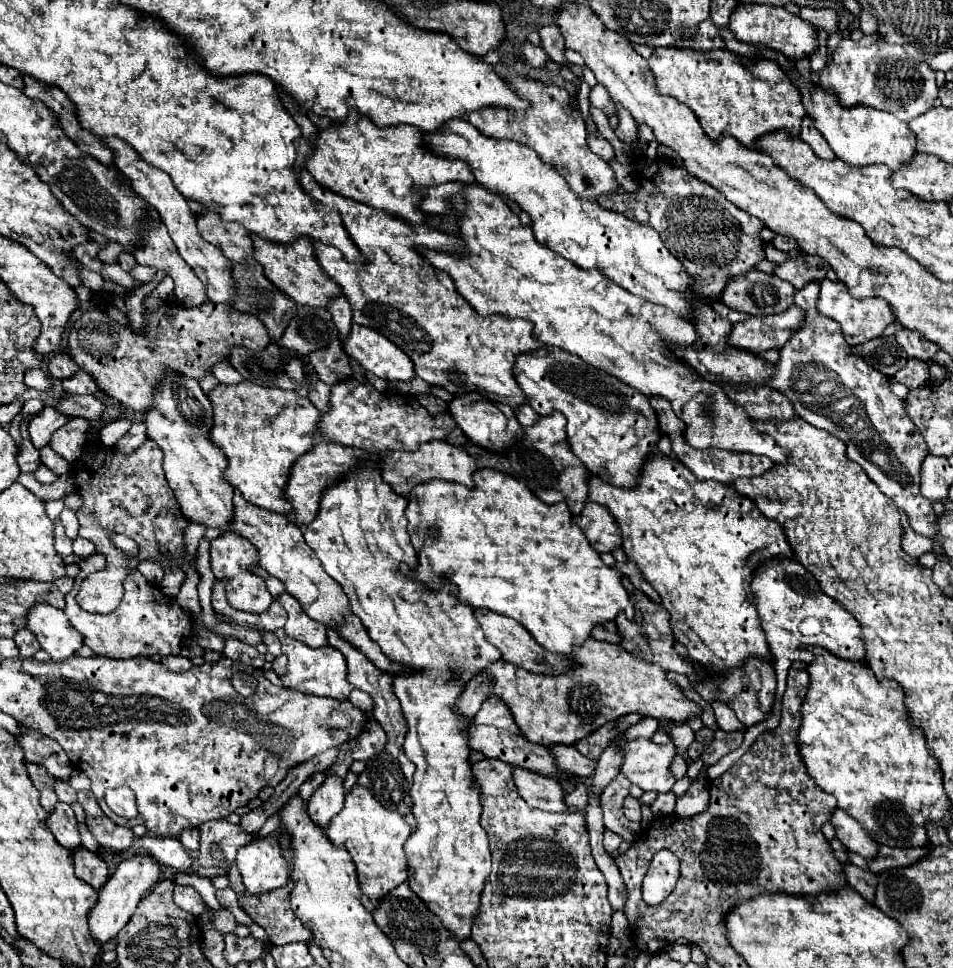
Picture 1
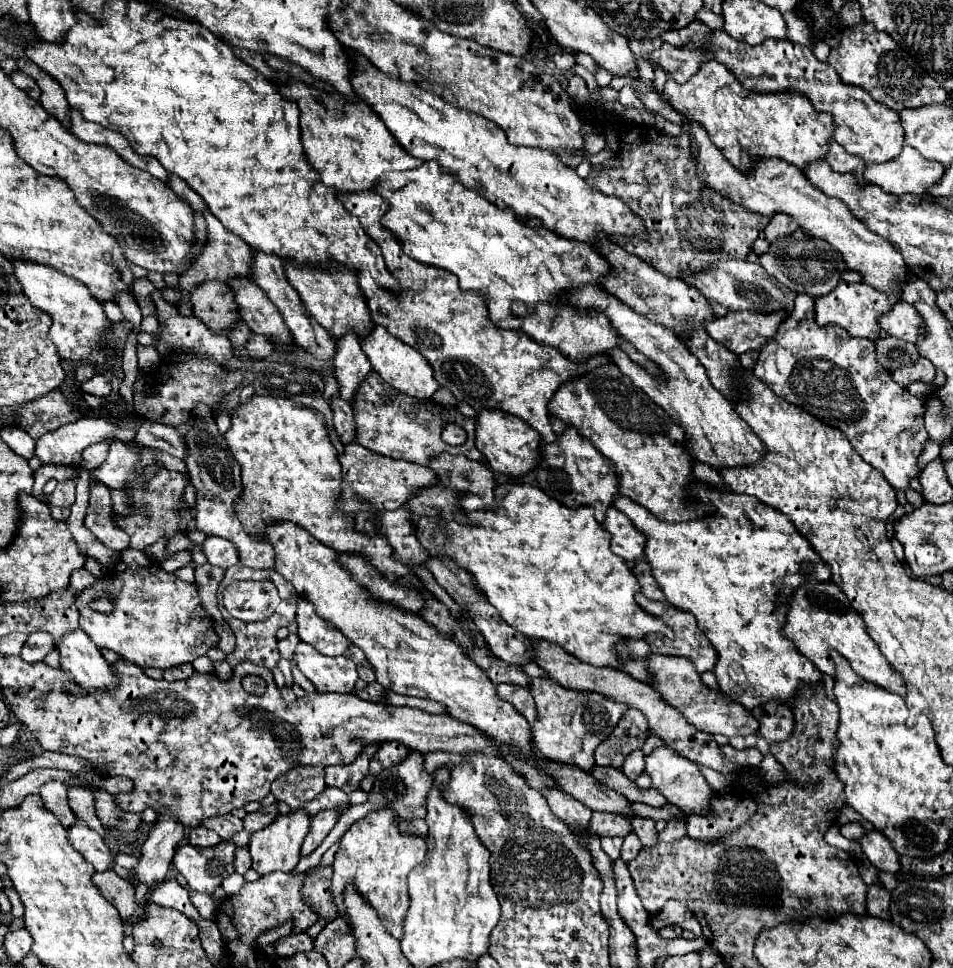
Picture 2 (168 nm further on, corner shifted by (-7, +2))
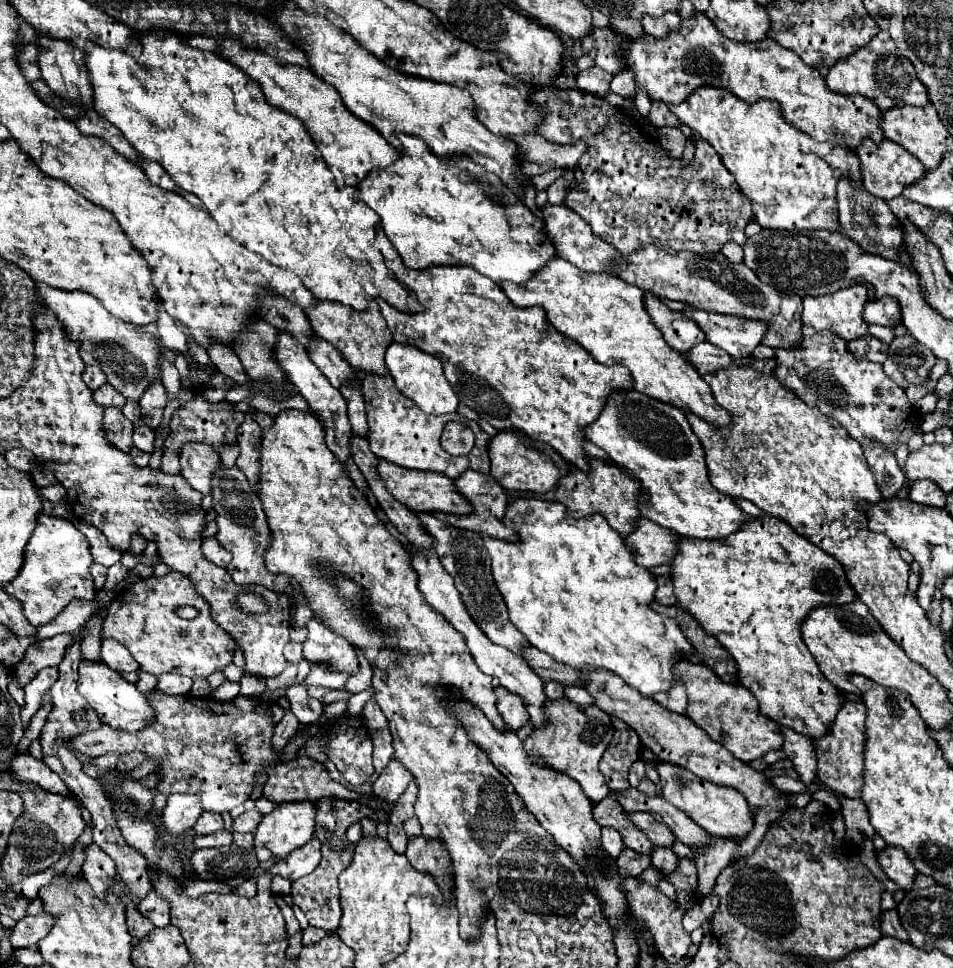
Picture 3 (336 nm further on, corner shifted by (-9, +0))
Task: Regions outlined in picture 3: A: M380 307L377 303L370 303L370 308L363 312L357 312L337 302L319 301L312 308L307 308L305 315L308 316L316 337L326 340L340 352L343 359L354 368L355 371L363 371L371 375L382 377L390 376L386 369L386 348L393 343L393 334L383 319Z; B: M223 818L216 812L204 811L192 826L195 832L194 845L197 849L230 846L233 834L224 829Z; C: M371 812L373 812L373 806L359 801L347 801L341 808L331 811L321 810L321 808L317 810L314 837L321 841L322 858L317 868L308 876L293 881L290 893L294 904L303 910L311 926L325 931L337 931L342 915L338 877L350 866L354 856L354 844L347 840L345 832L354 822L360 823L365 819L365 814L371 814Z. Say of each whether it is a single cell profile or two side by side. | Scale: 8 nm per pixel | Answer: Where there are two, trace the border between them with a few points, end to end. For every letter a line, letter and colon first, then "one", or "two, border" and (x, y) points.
A: one
B: two, border (223, 829), (209, 833), (195, 835)
C: one

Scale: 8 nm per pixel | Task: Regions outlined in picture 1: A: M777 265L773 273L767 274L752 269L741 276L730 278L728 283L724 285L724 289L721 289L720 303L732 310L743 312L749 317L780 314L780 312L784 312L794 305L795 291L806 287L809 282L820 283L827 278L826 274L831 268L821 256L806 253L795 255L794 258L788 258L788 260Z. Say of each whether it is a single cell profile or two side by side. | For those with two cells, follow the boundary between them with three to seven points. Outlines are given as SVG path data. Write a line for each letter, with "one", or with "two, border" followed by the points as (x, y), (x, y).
A: two, border (773, 274), (785, 279), (795, 290)

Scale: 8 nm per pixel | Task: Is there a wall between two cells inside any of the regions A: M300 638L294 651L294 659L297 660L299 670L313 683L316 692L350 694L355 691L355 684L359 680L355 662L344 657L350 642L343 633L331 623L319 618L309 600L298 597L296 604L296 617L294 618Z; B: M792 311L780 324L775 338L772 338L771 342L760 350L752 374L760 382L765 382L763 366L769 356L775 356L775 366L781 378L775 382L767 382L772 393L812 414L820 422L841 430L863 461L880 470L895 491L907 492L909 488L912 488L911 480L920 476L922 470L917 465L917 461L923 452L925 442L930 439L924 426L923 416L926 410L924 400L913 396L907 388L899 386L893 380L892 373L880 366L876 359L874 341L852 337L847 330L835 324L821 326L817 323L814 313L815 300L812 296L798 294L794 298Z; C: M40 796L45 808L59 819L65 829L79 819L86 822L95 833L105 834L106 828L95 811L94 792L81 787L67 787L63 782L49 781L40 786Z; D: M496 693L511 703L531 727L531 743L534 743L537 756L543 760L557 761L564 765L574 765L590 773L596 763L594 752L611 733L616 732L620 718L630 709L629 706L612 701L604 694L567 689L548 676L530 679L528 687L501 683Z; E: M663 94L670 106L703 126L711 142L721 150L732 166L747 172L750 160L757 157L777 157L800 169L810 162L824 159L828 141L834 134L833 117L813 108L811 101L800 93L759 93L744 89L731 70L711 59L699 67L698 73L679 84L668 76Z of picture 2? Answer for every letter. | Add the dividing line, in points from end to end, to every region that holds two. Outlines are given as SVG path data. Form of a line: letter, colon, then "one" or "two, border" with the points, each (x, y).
A: two, border (300, 640), (302, 639), (310, 643), (327, 655), (343, 655)
B: one
C: two, border (68, 787), (67, 804), (76, 818)
D: two, border (527, 687), (526, 689), (531, 694), (536, 708), (536, 717), (533, 725)
E: one

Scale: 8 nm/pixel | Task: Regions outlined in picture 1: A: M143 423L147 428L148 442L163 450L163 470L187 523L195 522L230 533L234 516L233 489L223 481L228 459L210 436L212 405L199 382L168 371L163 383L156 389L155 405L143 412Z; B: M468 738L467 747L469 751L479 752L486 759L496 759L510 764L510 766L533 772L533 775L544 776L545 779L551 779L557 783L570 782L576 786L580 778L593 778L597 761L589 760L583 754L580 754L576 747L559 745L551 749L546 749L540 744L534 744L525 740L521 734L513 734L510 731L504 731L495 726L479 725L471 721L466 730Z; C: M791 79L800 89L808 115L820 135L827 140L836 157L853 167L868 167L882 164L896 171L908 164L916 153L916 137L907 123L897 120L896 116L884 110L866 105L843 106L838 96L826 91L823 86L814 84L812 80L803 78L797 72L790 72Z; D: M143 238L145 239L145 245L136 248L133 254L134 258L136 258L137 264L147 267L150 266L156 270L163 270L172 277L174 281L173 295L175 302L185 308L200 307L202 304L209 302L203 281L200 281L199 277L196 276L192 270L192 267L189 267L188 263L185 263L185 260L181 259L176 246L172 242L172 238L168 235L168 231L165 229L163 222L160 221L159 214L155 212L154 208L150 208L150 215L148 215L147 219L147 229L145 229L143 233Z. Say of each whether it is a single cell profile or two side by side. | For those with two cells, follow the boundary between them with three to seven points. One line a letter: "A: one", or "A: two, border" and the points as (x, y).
A: one
B: two, border (551, 749), (555, 763), (560, 768), (579, 776)
C: one
D: one

